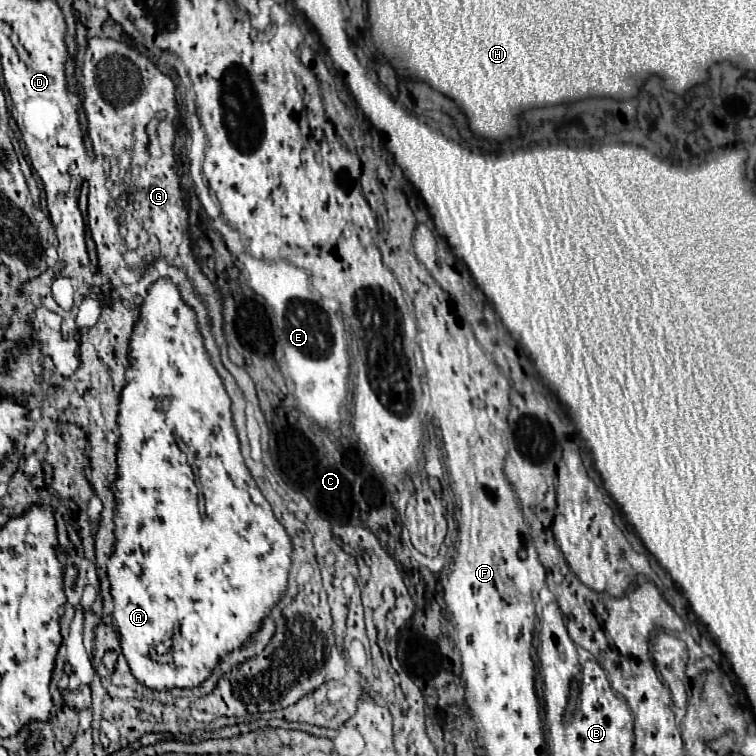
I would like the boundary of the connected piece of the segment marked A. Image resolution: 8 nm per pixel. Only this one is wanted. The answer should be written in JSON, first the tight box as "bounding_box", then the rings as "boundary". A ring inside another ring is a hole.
{"bounding_box":[109,280,291,690],"boundary":[[[159,280],[149,290],[147,302],[143,302],[141,318],[135,324],[133,338],[131,338],[131,370],[127,386],[121,392],[121,412],[119,412],[119,428],[121,428],[121,444],[119,444],[119,480],[115,482],[115,502],[117,502],[117,516],[115,516],[115,536],[117,536],[117,548],[115,556],[111,556],[109,580],[111,580],[111,596],[115,602],[115,624],[121,638],[123,654],[131,666],[133,676],[143,682],[147,688],[155,690],[167,690],[167,688],[193,688],[199,686],[215,666],[215,662],[225,656],[225,652],[239,648],[257,628],[263,616],[269,614],[271,606],[283,596],[287,586],[287,572],[291,566],[291,542],[285,532],[285,528],[275,520],[271,506],[259,492],[255,480],[251,478],[241,450],[239,440],[231,422],[231,402],[223,388],[221,378],[213,370],[209,356],[203,348],[203,338],[197,332],[195,314],[193,310],[179,298],[175,286],[169,280]],[[195,457],[195,466],[199,466],[199,480],[201,480],[201,492],[195,484],[195,474],[191,470],[190,458]],[[179,624],[179,652],[171,654],[171,636],[173,628]]]}

